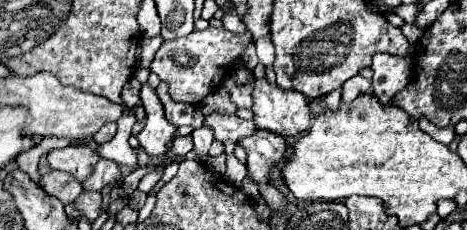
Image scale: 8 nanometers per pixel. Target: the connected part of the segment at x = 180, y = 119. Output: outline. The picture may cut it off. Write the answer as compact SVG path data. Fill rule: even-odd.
M160 83L158 87L158 97L164 105L164 113L166 113L166 119L174 125L174 127L182 127L182 125L188 125L192 129L198 129L202 127L204 123L204 115L200 111L198 105L184 105L184 103L176 103L172 99L168 99L166 95L166 85Z

